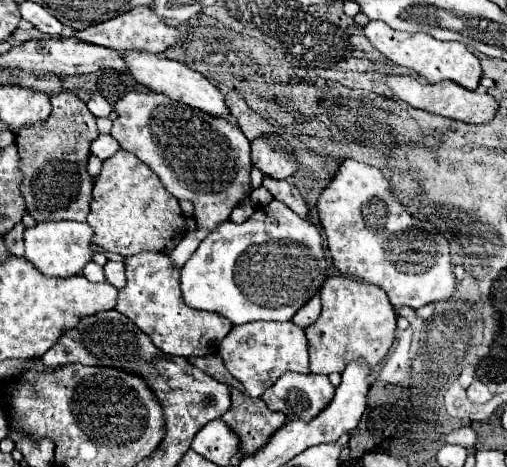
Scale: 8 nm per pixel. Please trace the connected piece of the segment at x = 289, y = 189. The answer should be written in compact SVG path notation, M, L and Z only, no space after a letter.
M264 177L262 183L276 201L282 201L284 205L288 205L294 213L300 213L300 217L308 217L308 207L304 203L304 199L300 197L300 191L290 185L286 179L272 179L272 177Z

